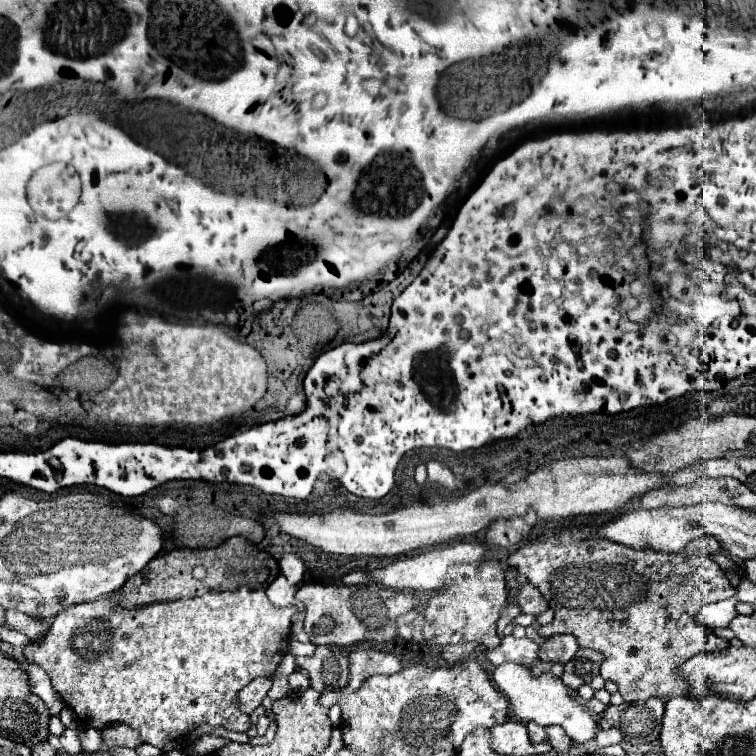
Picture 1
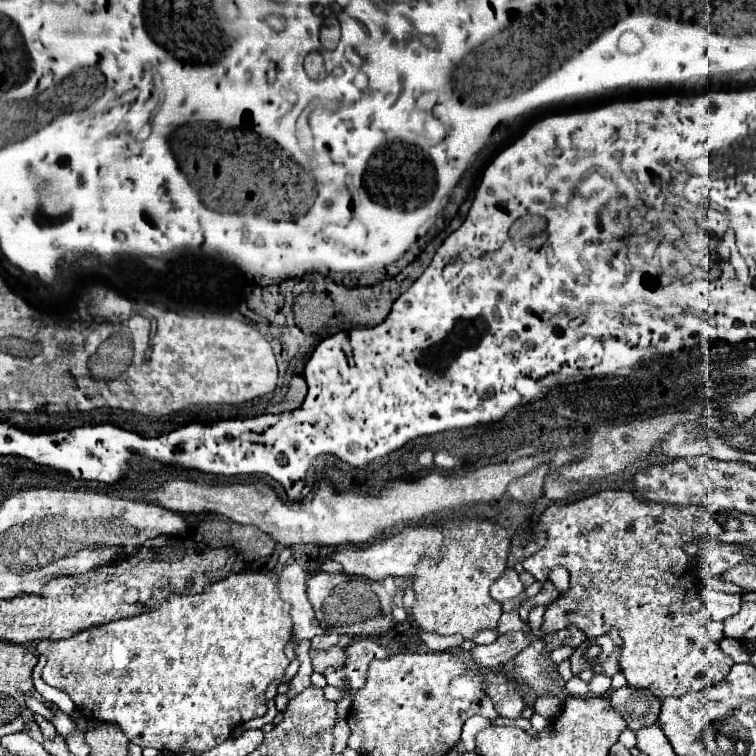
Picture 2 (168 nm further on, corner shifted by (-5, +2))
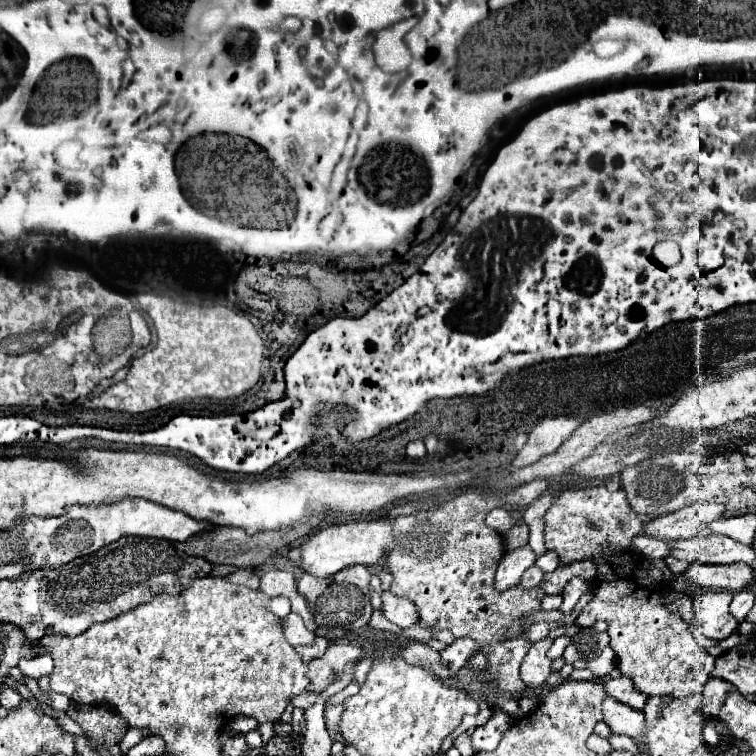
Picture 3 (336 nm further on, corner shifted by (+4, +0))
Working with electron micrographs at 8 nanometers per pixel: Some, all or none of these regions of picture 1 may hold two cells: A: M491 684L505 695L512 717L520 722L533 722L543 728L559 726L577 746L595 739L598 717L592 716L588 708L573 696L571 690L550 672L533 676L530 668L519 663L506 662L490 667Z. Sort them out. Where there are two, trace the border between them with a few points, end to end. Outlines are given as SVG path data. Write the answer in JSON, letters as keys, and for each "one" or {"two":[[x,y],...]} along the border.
{"A":"one"}

